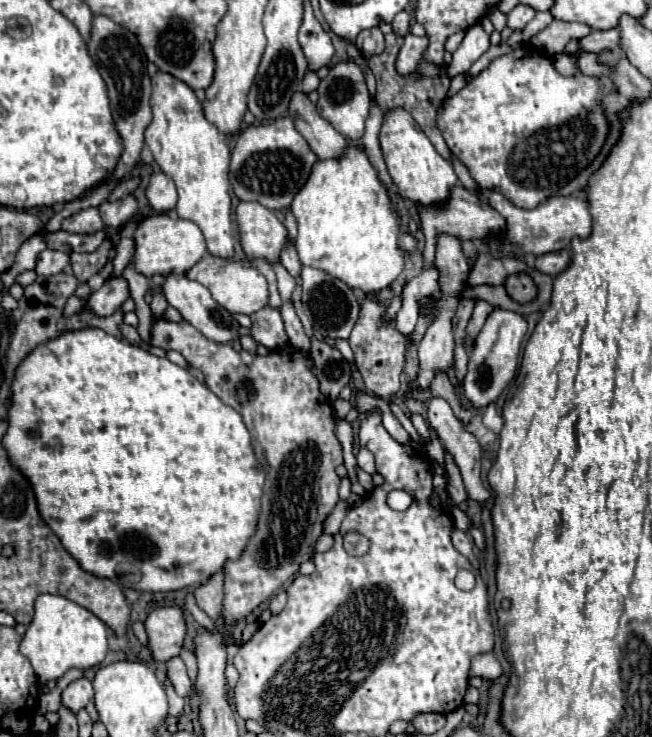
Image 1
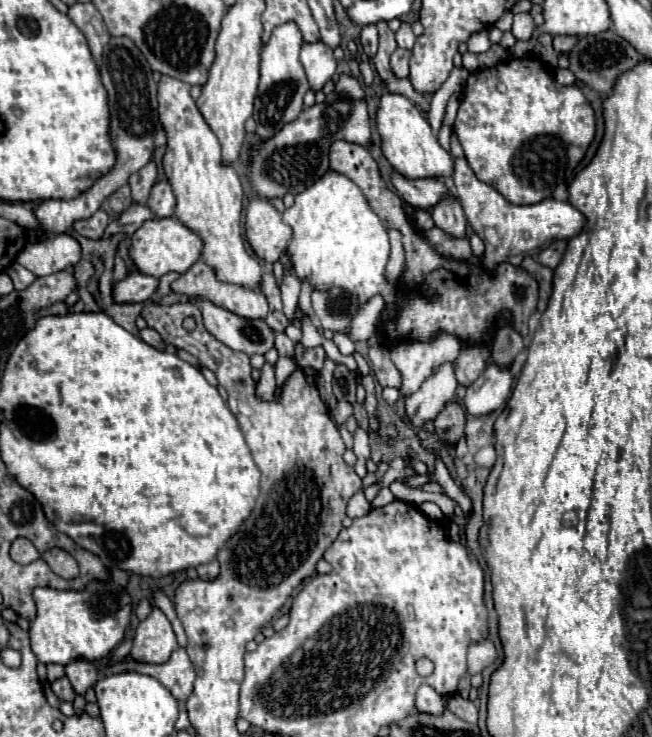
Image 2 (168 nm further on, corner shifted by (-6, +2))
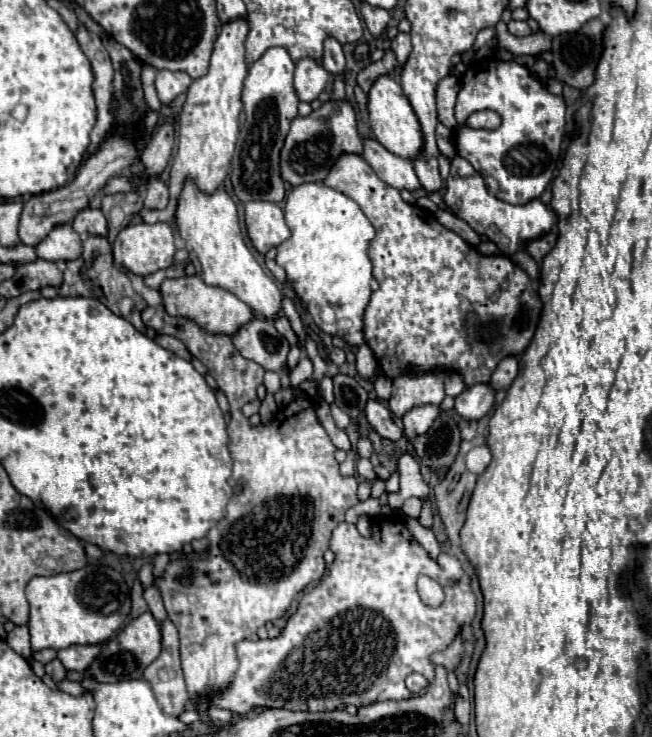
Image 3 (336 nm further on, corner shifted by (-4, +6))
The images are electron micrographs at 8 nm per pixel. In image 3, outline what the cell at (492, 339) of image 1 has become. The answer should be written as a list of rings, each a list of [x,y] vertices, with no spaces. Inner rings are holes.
[[[477,384],[463,390],[455,398],[455,410],[463,420],[481,420],[495,402],[495,392],[489,384]]]

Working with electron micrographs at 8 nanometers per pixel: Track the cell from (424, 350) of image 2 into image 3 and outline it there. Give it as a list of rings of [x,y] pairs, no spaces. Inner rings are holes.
[[[429,372],[423,376],[399,376],[393,380],[393,396],[389,400],[389,410],[393,416],[403,418],[415,406],[441,404],[445,398],[443,372]]]

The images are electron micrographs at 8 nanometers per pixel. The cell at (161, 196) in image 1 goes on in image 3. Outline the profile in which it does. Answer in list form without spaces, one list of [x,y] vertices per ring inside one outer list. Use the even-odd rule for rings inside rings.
[[[151,178],[145,192],[145,208],[147,210],[163,210],[169,202],[169,190],[167,184],[163,184],[159,178]]]

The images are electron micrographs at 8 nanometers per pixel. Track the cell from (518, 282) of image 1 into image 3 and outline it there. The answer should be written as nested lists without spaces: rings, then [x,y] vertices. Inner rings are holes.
[[[343,154],[333,164],[323,184],[355,200],[375,228],[369,258],[379,290],[371,294],[363,312],[363,334],[385,378],[393,380],[401,374],[449,370],[461,374],[465,388],[469,388],[475,384],[487,384],[503,358],[523,354],[535,334],[543,304],[539,294],[531,288],[529,276],[513,264],[511,258],[479,254],[461,236],[439,224],[435,214],[403,202],[399,190],[385,184],[357,154]]]

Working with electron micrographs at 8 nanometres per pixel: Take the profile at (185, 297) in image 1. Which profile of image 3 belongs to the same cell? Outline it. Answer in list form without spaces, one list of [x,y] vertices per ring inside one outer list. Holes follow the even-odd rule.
[[[255,316],[235,336],[233,344],[243,358],[257,362],[265,370],[279,372],[287,362],[289,342],[275,330],[273,322],[263,316]]]

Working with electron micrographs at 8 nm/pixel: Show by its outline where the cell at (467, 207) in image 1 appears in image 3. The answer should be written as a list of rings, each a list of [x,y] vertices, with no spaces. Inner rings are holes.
[[[363,138],[363,154],[365,162],[375,170],[375,174],[397,190],[417,190],[421,188],[417,176],[413,174],[413,166],[407,158],[401,158],[381,146],[375,138]]]

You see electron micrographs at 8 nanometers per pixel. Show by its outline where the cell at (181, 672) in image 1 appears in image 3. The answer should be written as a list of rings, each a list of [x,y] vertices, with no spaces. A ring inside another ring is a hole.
[[[165,620],[161,622],[161,654],[157,656],[155,662],[151,662],[147,668],[145,668],[145,680],[151,684],[153,688],[153,694],[159,702],[159,706],[163,708],[165,714],[171,714],[171,716],[179,716],[185,708],[185,702],[189,700],[189,694],[187,694],[187,688],[185,688],[185,678],[183,678],[183,672],[181,672],[181,658],[179,658],[179,636],[177,636],[177,628],[173,626],[171,620]]]

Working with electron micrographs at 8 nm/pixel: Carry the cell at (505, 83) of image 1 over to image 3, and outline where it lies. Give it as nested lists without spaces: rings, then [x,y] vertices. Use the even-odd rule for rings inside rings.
[[[485,58],[471,64],[457,94],[455,118],[457,154],[482,174],[489,193],[495,197],[509,204],[525,204],[539,198],[557,176],[565,134],[565,100],[553,96],[528,68],[515,60]],[[487,108],[501,116],[501,126],[497,130],[469,128],[469,114]]]

